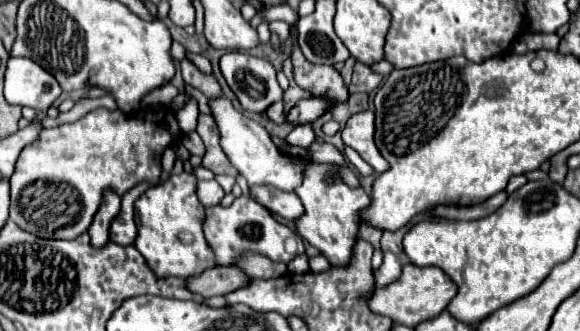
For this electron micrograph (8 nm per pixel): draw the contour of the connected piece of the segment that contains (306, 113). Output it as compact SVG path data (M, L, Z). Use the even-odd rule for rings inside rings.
M307 97L297 101L285 115L285 123L289 125L313 125L321 115L325 115L333 107L325 97Z

